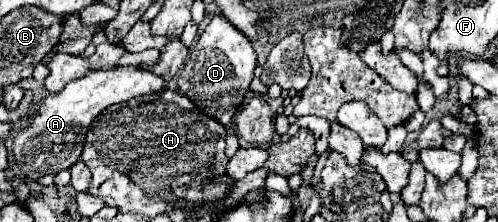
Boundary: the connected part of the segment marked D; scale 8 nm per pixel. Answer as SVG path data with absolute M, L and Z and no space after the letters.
M214 16L200 34L198 42L190 48L186 66L178 78L178 86L184 96L188 96L198 108L202 108L202 112L206 112L206 116L216 118L228 128L250 86L254 66L256 54L250 40L224 16Z

